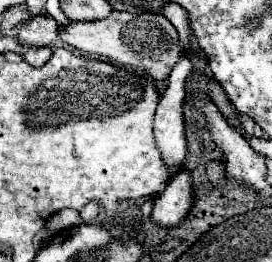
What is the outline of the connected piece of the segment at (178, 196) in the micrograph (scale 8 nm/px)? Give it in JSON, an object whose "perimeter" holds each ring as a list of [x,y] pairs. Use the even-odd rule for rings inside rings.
{"perimeter":[[[183,170],[167,184],[165,192],[155,196],[151,218],[163,228],[173,228],[189,214],[189,210],[193,208],[193,200],[195,184],[191,180],[191,172]]]}

